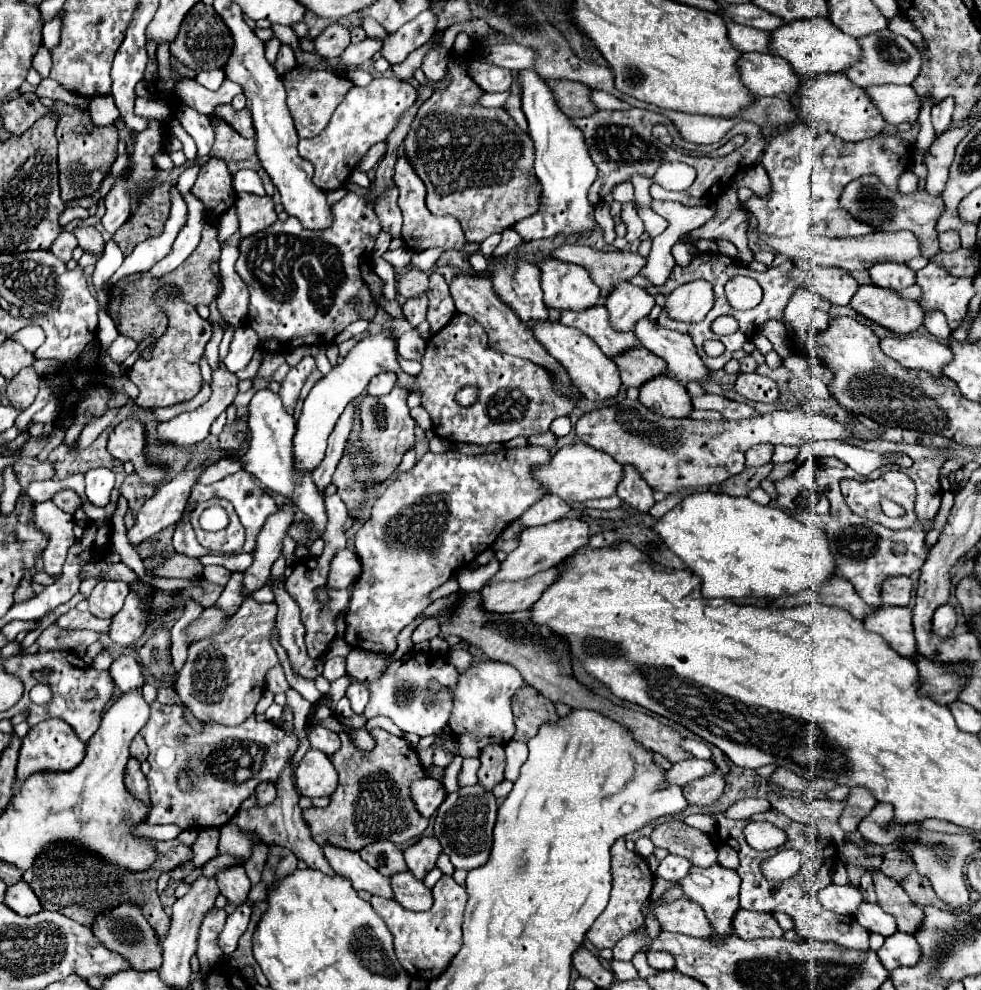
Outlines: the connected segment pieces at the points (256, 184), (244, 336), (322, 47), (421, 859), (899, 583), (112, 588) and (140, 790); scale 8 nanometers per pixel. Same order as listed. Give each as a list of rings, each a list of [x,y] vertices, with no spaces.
[[[242,169],[234,175],[232,179],[232,185],[234,185],[234,191],[236,193],[254,193],[254,195],[264,195],[264,187],[262,187],[262,181],[258,177],[256,171],[252,169]]]
[[[242,325],[234,331],[234,337],[232,337],[232,343],[230,343],[230,351],[224,359],[224,365],[228,367],[228,371],[242,371],[252,355],[260,349],[258,345],[258,335],[254,333],[254,329]]]
[[[342,23],[330,25],[316,41],[316,53],[322,57],[338,57],[346,45],[350,45],[350,29]]]
[[[422,837],[420,841],[416,841],[404,851],[404,857],[410,873],[416,879],[424,879],[426,873],[436,867],[436,859],[440,857],[440,853],[442,847],[436,841],[436,837]]]
[[[890,577],[882,585],[882,603],[884,605],[908,605],[912,597],[910,577]]]
[[[100,581],[88,597],[88,611],[100,619],[114,617],[122,609],[128,591],[130,587],[122,581]]]
[[[130,759],[126,765],[126,787],[132,791],[132,795],[136,795],[140,801],[144,801],[146,805],[150,805],[150,797],[148,797],[148,781],[144,777],[144,773],[140,771],[140,761],[138,759]]]

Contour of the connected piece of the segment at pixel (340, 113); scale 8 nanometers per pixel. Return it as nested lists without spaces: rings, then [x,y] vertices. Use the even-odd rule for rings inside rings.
[[[388,77],[374,79],[366,87],[352,87],[336,107],[328,127],[318,137],[300,139],[298,143],[298,153],[314,165],[314,185],[324,191],[334,191],[346,185],[356,163],[372,145],[386,141],[402,111],[406,111],[414,101],[416,89],[412,85]]]

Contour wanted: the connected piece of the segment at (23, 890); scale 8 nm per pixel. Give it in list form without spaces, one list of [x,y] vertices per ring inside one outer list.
[[[20,881],[20,883],[12,885],[6,891],[6,901],[4,903],[14,913],[18,913],[22,917],[28,917],[28,915],[34,915],[34,913],[40,913],[42,911],[42,905],[40,905],[38,897],[34,895],[34,891],[30,889],[30,885],[26,881]]]

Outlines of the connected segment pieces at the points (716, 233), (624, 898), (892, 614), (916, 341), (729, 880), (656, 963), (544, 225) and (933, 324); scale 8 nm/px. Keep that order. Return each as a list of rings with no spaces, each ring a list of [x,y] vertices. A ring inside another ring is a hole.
[[[728,189],[722,197],[718,197],[716,207],[718,207],[718,213],[708,223],[704,223],[702,227],[688,233],[690,241],[726,239],[736,245],[736,249],[738,249],[736,259],[742,261],[744,265],[750,265],[754,261],[754,253],[748,249],[748,243],[746,243],[748,215],[738,203],[736,189]]]
[[[618,839],[612,845],[612,893],[606,909],[600,913],[600,917],[594,921],[594,925],[588,929],[586,937],[594,943],[594,947],[614,947],[616,941],[620,941],[626,933],[632,933],[642,925],[642,913],[640,907],[648,899],[652,891],[654,875],[648,871],[646,861],[624,847],[624,839]]]
[[[880,607],[864,621],[864,627],[882,635],[902,657],[914,659],[918,655],[910,607]]]
[[[906,335],[906,337],[886,337],[880,339],[882,351],[898,361],[906,369],[926,371],[934,377],[942,377],[942,365],[950,361],[952,353],[946,345],[938,343],[932,337]]]
[[[712,865],[708,869],[702,869],[702,867],[690,867],[690,873],[678,883],[682,887],[682,893],[686,899],[698,903],[710,925],[712,925],[712,937],[726,937],[726,935],[734,935],[732,931],[732,919],[734,919],[734,913],[740,909],[738,907],[738,889],[740,889],[740,877],[736,871],[732,869],[726,869],[722,865]]]
[[[648,951],[648,963],[654,967],[654,969],[674,969],[674,959],[668,955],[668,953],[662,953],[662,951]]]
[[[530,69],[520,71],[518,75],[520,79],[520,87],[522,87],[522,109],[526,113],[528,119],[528,127],[530,127],[530,137],[534,141],[536,147],[536,161],[534,161],[534,171],[536,177],[542,185],[540,191],[540,209],[530,215],[528,219],[522,219],[520,223],[514,225],[514,229],[522,235],[522,239],[532,241],[532,239],[548,239],[548,237],[556,237],[556,235],[574,235],[574,233],[588,233],[594,231],[598,227],[596,219],[594,219],[594,205],[588,201],[588,189],[590,185],[596,181],[596,167],[586,151],[586,143],[582,137],[582,131],[576,129],[570,119],[558,109],[558,105],[554,103],[554,97],[548,89],[548,85],[544,83],[544,79],[540,79],[536,73],[532,73]]]
[[[930,311],[930,315],[924,317],[924,327],[936,339],[948,339],[952,333],[952,329],[946,323],[946,317],[940,311]]]

